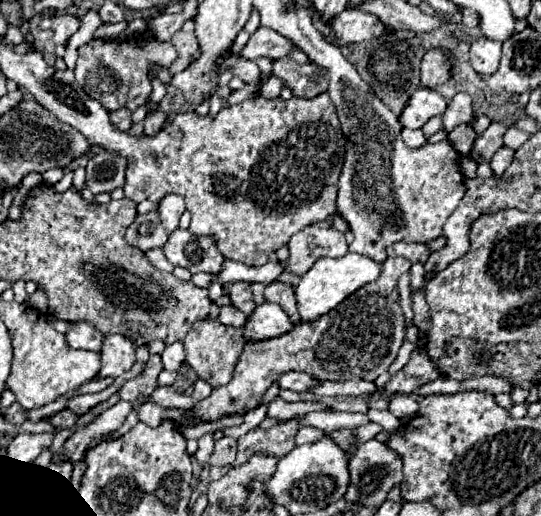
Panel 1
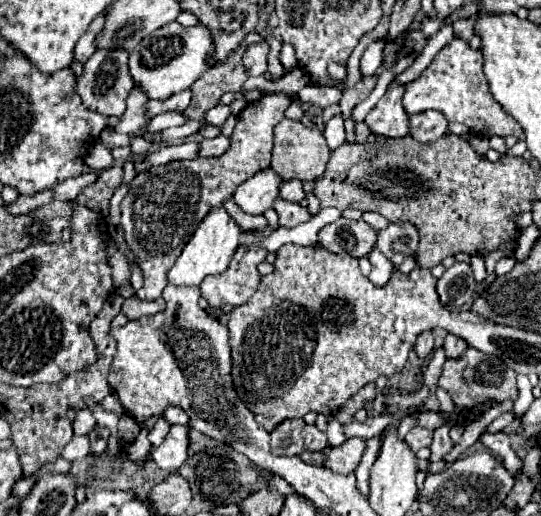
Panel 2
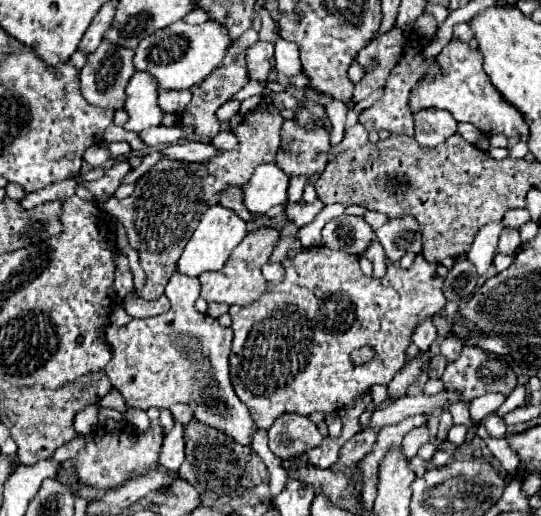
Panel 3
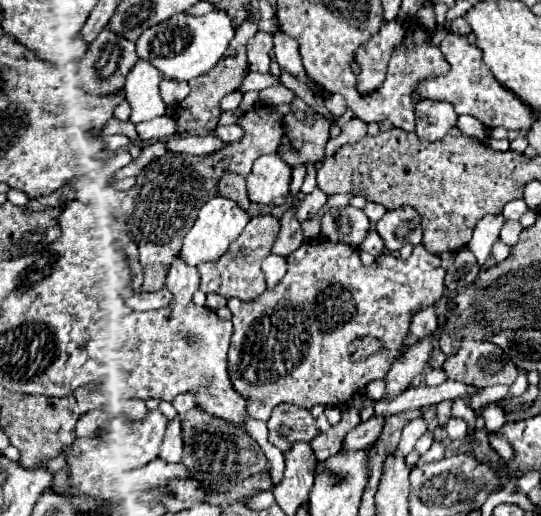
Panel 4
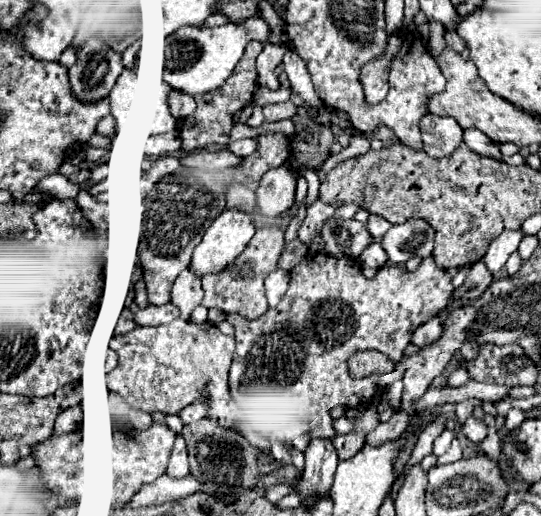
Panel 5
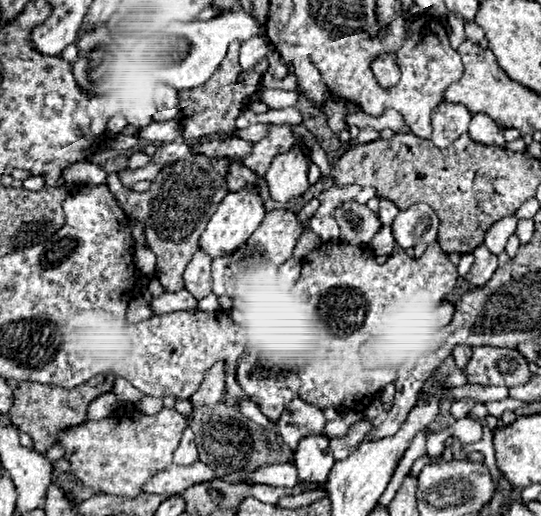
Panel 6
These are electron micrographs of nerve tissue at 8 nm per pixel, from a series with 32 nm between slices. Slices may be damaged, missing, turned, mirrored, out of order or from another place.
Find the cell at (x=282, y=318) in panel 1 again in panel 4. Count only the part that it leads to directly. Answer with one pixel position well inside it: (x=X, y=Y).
(x=271, y=177)

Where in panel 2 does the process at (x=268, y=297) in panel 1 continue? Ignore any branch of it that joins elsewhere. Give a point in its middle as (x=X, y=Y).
(x=248, y=223)

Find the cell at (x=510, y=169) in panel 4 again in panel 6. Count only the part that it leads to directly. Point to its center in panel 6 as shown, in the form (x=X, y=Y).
(x=471, y=185)

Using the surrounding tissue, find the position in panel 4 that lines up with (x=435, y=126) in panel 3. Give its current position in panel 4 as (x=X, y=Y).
(x=434, y=119)

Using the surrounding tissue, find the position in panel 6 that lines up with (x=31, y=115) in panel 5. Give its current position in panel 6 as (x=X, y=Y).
(x=35, y=114)

